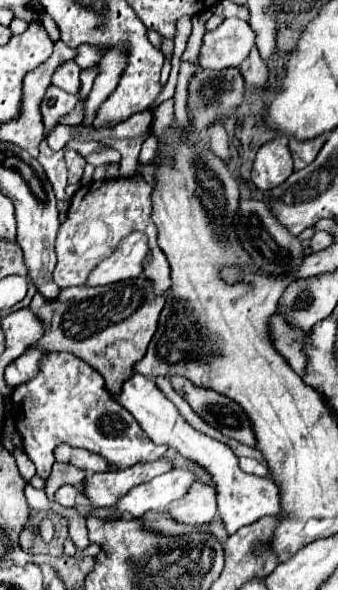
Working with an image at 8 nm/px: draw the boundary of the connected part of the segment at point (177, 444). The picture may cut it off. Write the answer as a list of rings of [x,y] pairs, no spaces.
[[[135,373],[131,379],[127,379],[123,383],[121,393],[113,395],[113,399],[119,401],[127,411],[133,413],[133,417],[137,419],[141,429],[151,437],[153,443],[167,445],[167,447],[179,451],[179,455],[197,463],[199,467],[203,467],[211,475],[213,487],[217,491],[219,515],[221,515],[223,525],[225,525],[229,535],[233,535],[235,531],[239,531],[245,525],[259,521],[265,515],[277,515],[277,511],[281,511],[277,485],[271,479],[261,479],[257,475],[243,473],[239,463],[237,463],[235,453],[225,443],[211,439],[205,433],[195,431],[185,421],[185,417],[177,411],[177,407],[157,389],[157,385],[151,379]]]

